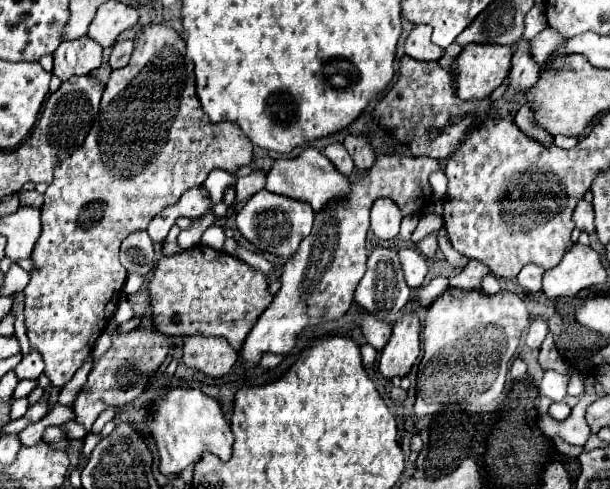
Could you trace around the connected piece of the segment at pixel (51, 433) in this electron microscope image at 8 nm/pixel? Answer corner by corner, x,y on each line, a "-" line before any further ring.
49,426
41,440
47,440
47,444
51,444
51,448
59,448
59,450
69,448
69,438
59,426

